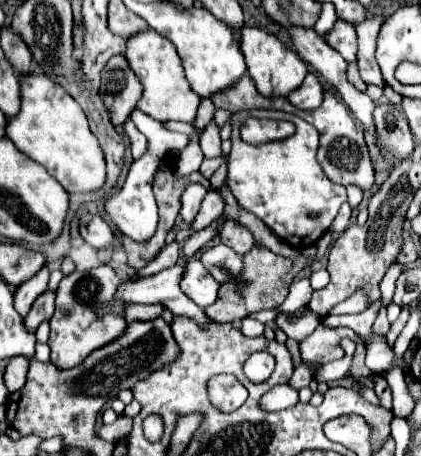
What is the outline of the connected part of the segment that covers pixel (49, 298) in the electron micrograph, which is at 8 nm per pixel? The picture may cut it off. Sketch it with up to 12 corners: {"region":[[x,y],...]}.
{"region":[[45,291],[37,297],[25,329],[35,333],[39,323],[51,319],[55,311],[55,293]]}

